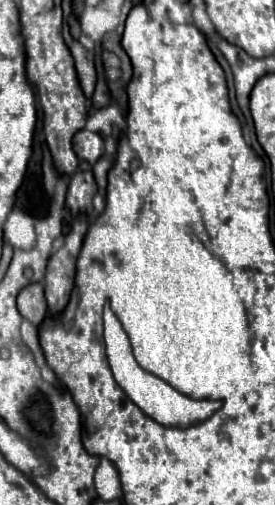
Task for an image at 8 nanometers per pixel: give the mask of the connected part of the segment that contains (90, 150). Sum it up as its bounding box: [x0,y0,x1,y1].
[74,129,104,165]

